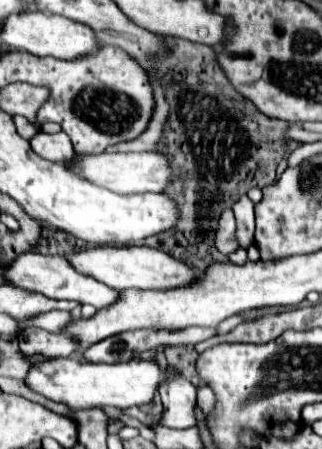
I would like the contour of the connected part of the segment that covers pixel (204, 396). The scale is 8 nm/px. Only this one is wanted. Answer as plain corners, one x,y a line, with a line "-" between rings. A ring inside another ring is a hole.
207,385
199,387
199,391
197,391
197,407
203,413
211,413
213,407
215,407
215,395
213,395
213,391

